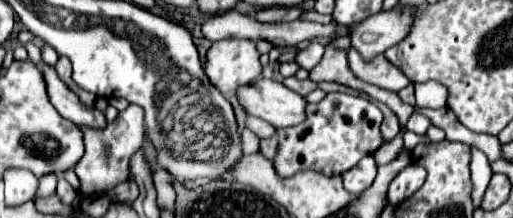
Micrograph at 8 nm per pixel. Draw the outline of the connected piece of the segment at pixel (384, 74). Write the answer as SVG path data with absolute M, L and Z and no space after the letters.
M350 47L348 63L352 73L370 85L376 85L388 91L400 91L410 85L410 79L396 65L392 65L384 55L376 55L374 59L366 61L354 47Z

